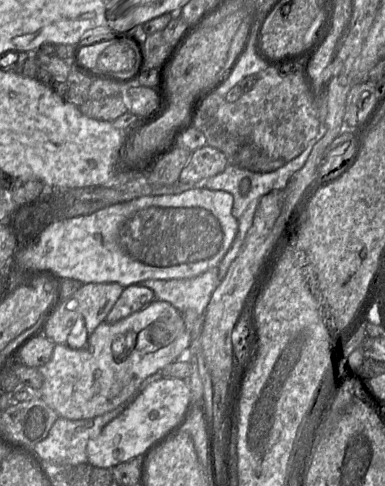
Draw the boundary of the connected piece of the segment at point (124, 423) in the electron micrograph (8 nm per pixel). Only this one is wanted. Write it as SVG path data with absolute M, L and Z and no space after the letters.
M162 377L150 383L138 397L101 433L87 445L88 463L111 469L114 466L141 458L146 450L173 428L181 427L181 420L191 407L191 386L187 380Z

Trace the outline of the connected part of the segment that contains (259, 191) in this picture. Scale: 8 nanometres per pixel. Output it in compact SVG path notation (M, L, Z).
M321 122L318 134L314 139L312 139L308 143L305 150L302 153L300 153L297 157L286 162L283 166L276 170L270 172L254 172L252 170L240 168L229 163L223 172L206 179L202 183L204 187L206 187L209 190L225 191L233 196L232 214L238 222L238 232L230 249L227 251L227 253L217 266L217 271L219 272L221 280L225 276L229 266L237 257L237 255L243 247L243 242L245 241L248 230L252 226L254 214L257 210L262 196L266 195L267 193L273 190L284 190L287 187L290 178L304 166L312 149L325 134L326 124L325 122Z

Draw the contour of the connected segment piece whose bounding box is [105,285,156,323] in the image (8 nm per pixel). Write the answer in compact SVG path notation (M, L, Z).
M140 285L127 286L108 313L105 321L116 323L147 306L155 299L153 290L148 287Z

